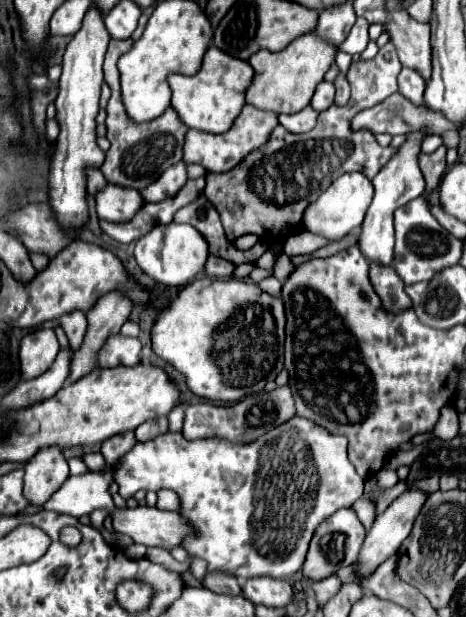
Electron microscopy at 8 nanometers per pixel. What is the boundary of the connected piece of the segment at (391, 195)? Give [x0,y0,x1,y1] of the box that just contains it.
[358,133,424,267]

